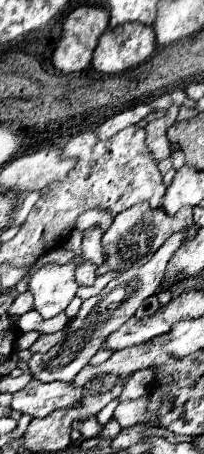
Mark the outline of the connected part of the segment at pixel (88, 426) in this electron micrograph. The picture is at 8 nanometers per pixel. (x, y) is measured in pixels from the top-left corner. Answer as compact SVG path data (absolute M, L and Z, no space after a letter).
M96 415L88 417L88 419L78 419L74 421L74 429L78 429L82 433L82 437L96 437L98 433L104 431L104 425L98 423Z

